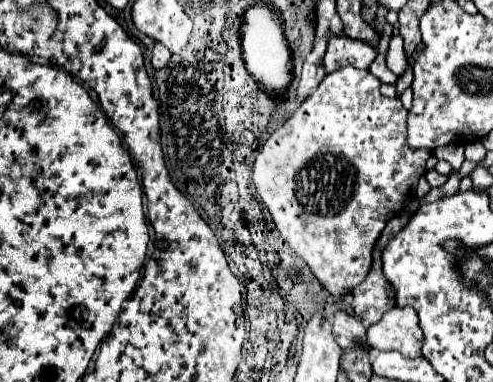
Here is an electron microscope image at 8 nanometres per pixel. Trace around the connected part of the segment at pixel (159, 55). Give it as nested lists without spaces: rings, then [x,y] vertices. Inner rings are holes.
[[[154,45],[154,49],[152,49],[152,67],[158,71],[164,65],[168,65],[168,61],[170,61],[170,51],[164,45]]]

